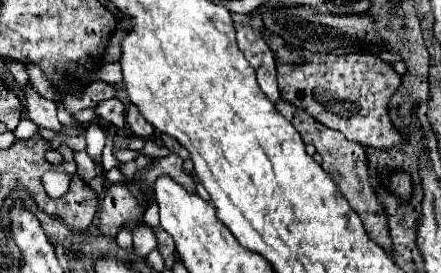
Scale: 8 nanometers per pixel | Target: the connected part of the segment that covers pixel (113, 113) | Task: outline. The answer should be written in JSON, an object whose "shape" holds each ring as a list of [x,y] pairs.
{"shape":[[[107,99],[107,101],[97,103],[95,113],[99,119],[107,121],[109,125],[113,125],[117,129],[125,127],[125,105],[119,99]]]}

